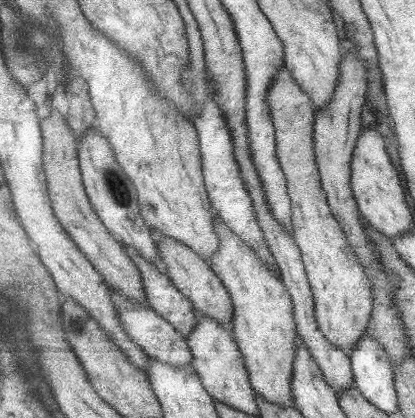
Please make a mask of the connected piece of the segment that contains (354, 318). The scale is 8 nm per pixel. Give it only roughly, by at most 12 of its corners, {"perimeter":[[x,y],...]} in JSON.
{"perimeter":[[288,68],[266,104],[316,321],[350,356],[372,283],[327,203],[314,103]]}

